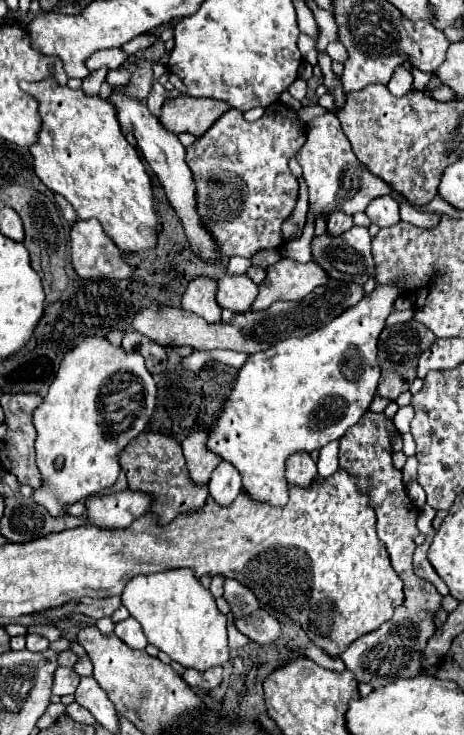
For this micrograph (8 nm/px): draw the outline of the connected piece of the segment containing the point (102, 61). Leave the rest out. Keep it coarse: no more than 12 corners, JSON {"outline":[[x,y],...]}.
{"outline":[[101,49],[87,59],[91,71],[117,69],[127,55],[119,49]]}

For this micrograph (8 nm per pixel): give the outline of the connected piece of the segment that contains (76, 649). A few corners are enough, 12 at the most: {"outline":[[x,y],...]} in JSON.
{"outline":[[77,641],[69,649],[79,657],[73,669],[91,675],[91,659]]}

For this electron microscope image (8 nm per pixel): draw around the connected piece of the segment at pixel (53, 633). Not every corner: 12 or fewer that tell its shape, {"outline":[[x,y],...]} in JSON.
{"outline":[[29,625],[27,633],[41,633],[57,641],[61,631],[49,625]]}

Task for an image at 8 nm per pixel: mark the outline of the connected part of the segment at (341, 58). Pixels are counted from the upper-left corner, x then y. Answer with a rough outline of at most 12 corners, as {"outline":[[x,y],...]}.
{"outline":[[331,43],[327,53],[333,61],[345,63],[347,49],[341,43]]}

